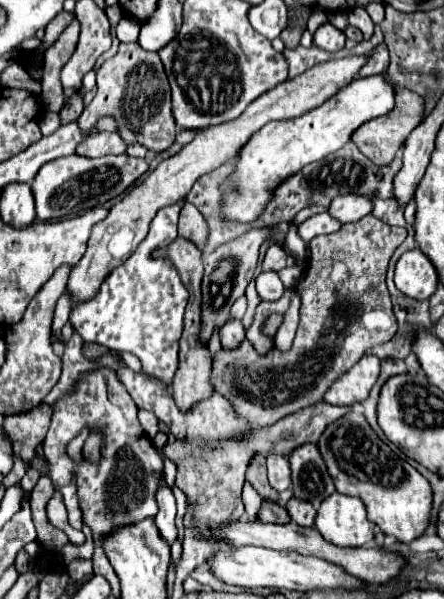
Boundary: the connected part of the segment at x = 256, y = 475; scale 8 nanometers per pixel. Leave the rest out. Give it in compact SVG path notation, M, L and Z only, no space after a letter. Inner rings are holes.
M261 455L253 457L249 461L249 467L247 467L247 479L251 481L251 485L259 491L261 497L265 499L271 499L271 501L279 501L279 493L269 485L267 481L267 469L265 469L265 459Z

